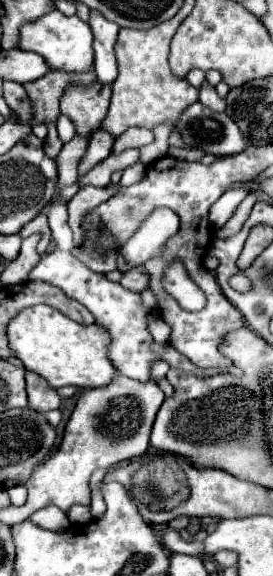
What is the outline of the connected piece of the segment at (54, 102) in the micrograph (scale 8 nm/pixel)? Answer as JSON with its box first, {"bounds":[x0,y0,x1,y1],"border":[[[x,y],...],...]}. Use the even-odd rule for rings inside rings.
{"bounds":[24,71,96,127],"border":[[[50,71],[42,79],[24,83],[24,89],[26,89],[28,99],[32,103],[32,109],[34,109],[34,115],[28,121],[28,125],[30,127],[34,127],[36,123],[54,123],[56,125],[56,121],[60,117],[58,101],[64,93],[64,87],[68,83],[92,83],[92,79],[96,79],[94,71],[86,71],[82,75],[64,73],[64,71]]]}

